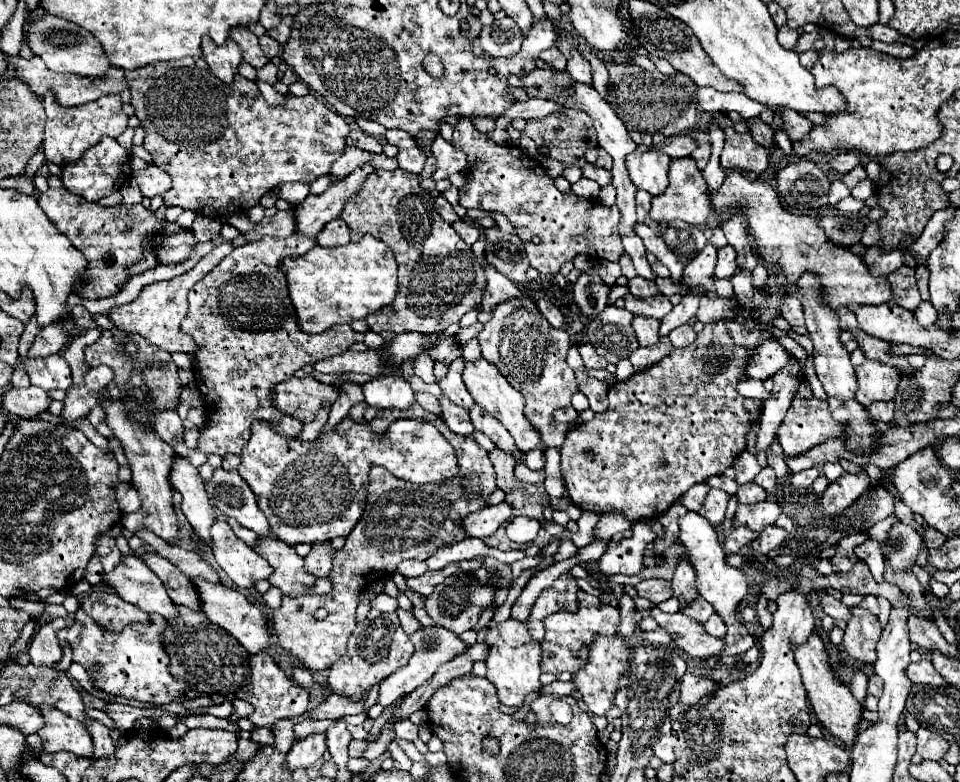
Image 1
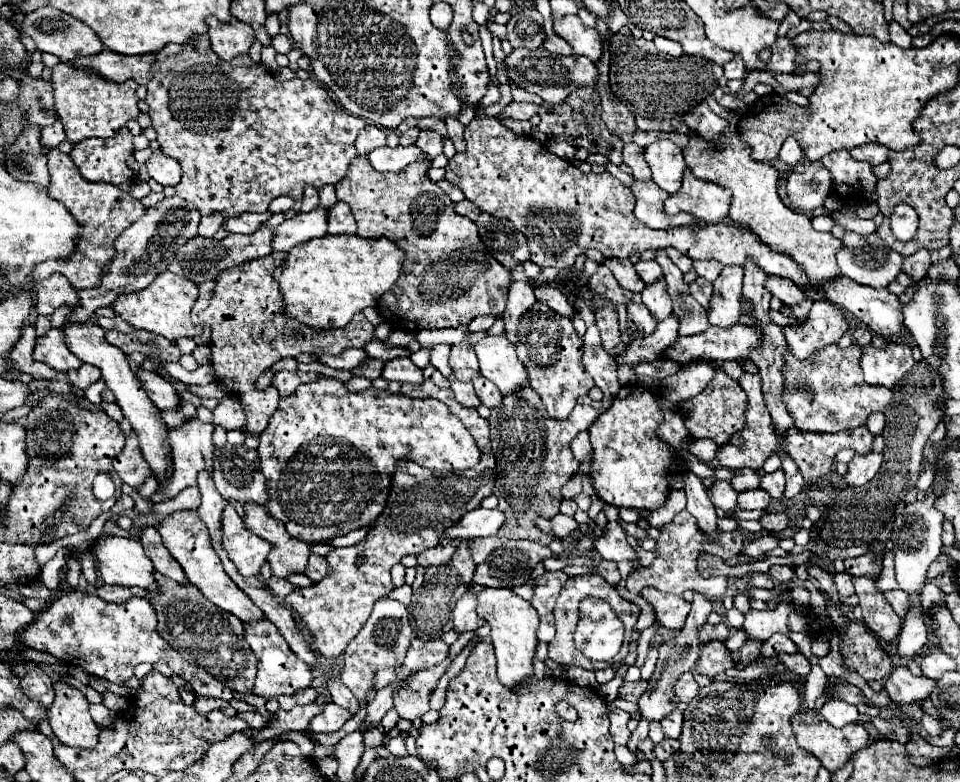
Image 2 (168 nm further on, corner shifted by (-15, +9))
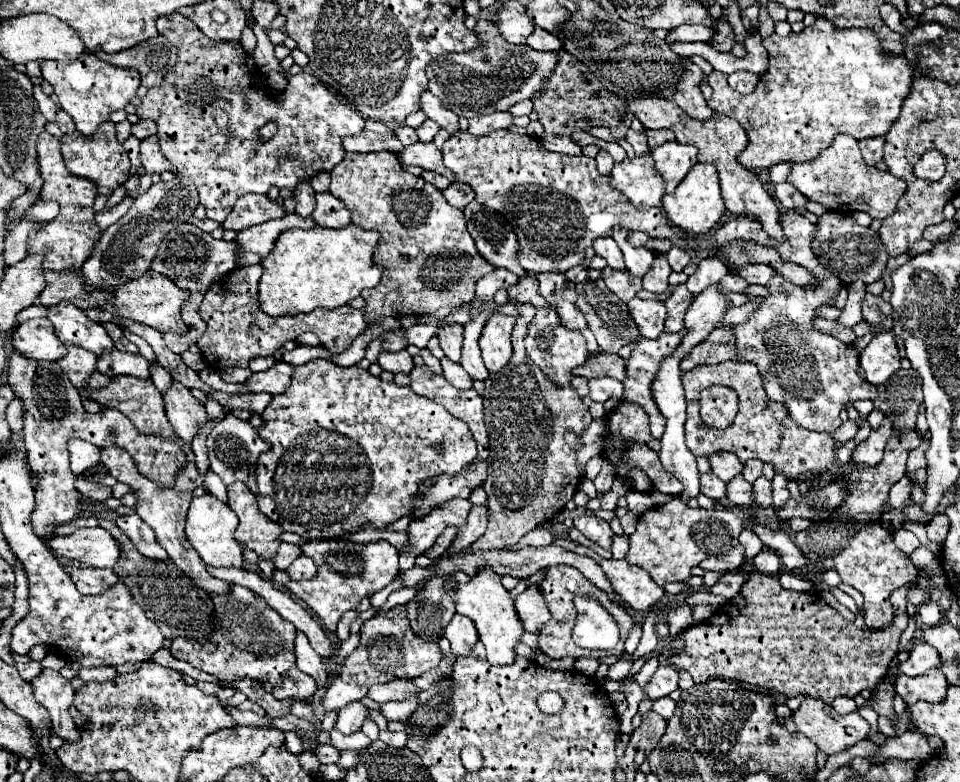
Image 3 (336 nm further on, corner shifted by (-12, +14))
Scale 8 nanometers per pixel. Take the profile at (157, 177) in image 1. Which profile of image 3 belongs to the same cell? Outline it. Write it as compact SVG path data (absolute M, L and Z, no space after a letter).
M148 136L142 140L140 144L140 162L146 168L146 172L156 172L162 174L164 170L174 172L172 164L168 164L168 158L160 152L160 144L156 140L156 136Z

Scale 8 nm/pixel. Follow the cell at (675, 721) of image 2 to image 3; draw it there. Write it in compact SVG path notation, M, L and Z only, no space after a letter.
M670 696L660 698L660 700L654 700L654 702L652 702L652 710L656 710L656 712L658 712L662 718L666 718L666 720L672 716L674 708L676 708L676 702L674 702Z

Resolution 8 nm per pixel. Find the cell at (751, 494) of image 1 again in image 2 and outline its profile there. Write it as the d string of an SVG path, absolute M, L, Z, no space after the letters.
M737 469L735 477L731 479L731 485L735 491L747 491L747 489L759 489L759 481L761 481L761 475L753 469Z

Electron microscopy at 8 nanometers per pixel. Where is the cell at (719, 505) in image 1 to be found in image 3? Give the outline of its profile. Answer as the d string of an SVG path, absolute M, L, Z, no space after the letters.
M706 472L706 474L700 474L700 492L712 500L724 500L726 498L726 484L718 476L714 476L712 472Z

